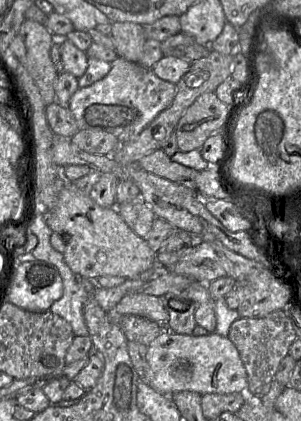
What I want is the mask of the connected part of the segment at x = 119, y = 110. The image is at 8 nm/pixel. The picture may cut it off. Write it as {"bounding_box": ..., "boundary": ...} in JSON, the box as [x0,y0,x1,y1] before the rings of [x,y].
{"bounding_box":[68,57,176,144],"boundary":[[[118,57],[111,62],[110,72],[88,87],[79,88],[71,97],[68,108],[78,127],[99,129],[117,137],[120,144],[136,138],[176,95],[176,84],[159,78],[151,68]]]}

